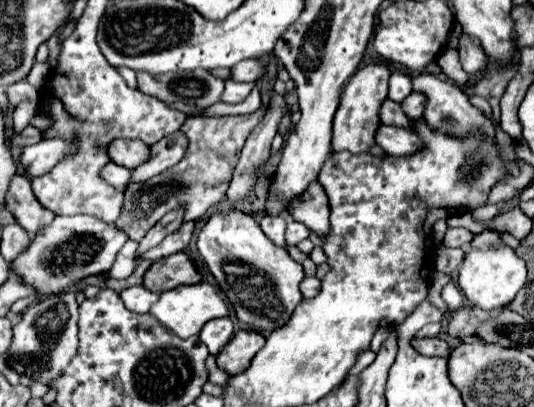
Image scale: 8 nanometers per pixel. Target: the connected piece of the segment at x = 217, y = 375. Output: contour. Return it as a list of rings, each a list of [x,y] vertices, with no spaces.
[[[208,356],[208,360],[206,360],[206,368],[208,368],[208,380],[210,380],[212,384],[218,384],[218,386],[224,386],[224,384],[226,384],[228,374],[216,366],[214,356]]]

